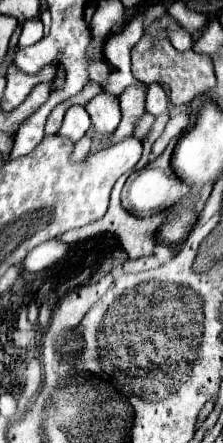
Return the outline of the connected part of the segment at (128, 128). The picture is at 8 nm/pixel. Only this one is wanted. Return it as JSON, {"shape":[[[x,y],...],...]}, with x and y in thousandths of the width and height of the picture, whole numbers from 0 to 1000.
{"shape":[[[570,194],[561,208],[534,217],[543,230],[543,280],[525,284],[525,293],[489,307],[471,330],[525,325],[578,307],[596,307],[596,293],[614,284],[614,271],[650,257],[650,203],[623,194]]]}

